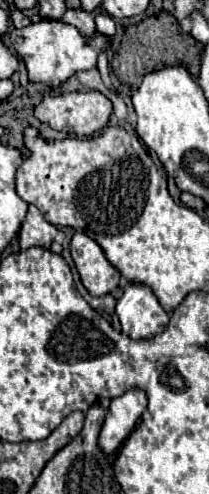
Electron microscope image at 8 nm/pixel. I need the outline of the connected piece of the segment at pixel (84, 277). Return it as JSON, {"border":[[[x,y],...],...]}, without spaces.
{"border":[[[75,232],[71,240],[71,256],[83,286],[91,296],[105,296],[121,284],[121,274],[111,266],[101,246],[83,232]]]}

